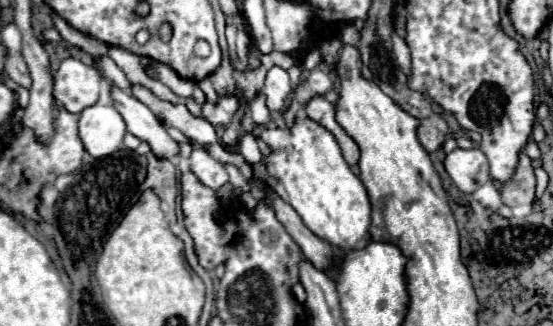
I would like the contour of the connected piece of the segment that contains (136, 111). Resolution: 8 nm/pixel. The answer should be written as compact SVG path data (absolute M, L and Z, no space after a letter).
M118 86L112 88L112 100L116 110L122 114L126 128L136 138L150 144L150 150L156 158L172 160L180 154L180 144L170 138L166 126L152 114L148 106L132 98L128 92L120 90Z

